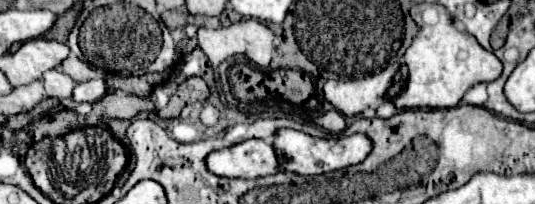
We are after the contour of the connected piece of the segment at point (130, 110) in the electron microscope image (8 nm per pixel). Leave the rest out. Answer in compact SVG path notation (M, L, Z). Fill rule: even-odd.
M112 92L106 94L102 100L98 100L94 104L94 114L102 116L102 118L134 118L138 112L154 112L154 102L152 98L138 98L132 94L122 94L122 92Z

